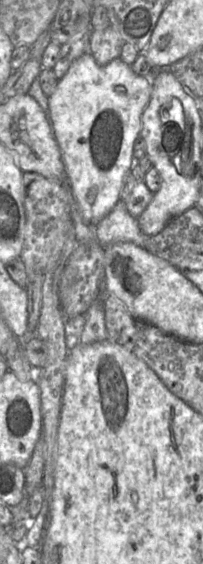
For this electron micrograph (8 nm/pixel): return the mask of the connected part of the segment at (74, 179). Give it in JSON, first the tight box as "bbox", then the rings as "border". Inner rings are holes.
{"bbox":[48,52,153,227],"border":[[[86,52],[72,63],[68,72],[64,75],[62,79],[58,81],[58,85],[54,93],[48,98],[48,118],[51,123],[54,137],[62,154],[62,160],[64,163],[66,174],[66,184],[75,200],[83,221],[93,227],[95,227],[106,215],[108,215],[111,210],[116,206],[116,204],[120,201],[119,196],[123,180],[127,172],[130,170],[130,165],[133,158],[133,146],[135,141],[140,137],[141,134],[142,113],[150,101],[152,91],[153,86],[151,79],[147,79],[134,73],[131,66],[124,63],[120,58],[114,59],[110,63],[101,66],[95,61],[94,57],[89,52]]]}

